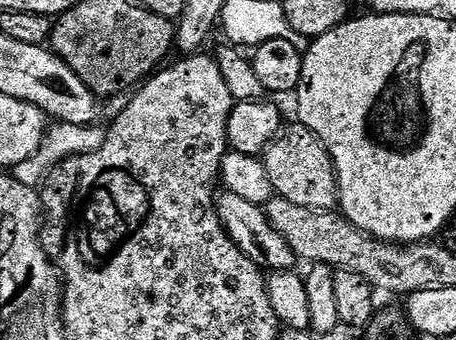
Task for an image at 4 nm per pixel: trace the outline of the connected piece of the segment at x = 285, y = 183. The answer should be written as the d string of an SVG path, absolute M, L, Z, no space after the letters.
M288 126L265 152L267 172L275 187L275 195L285 201L293 201L293 205L298 207L330 211L339 202L339 182L331 154L308 127L294 126Z

